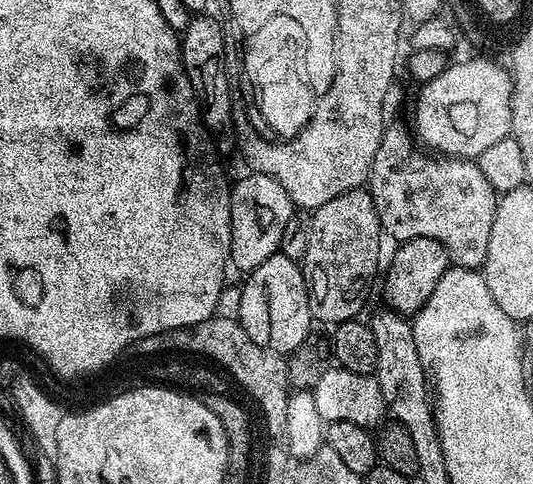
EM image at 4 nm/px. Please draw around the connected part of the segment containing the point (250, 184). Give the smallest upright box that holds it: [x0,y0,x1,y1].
[229,173,295,273]

